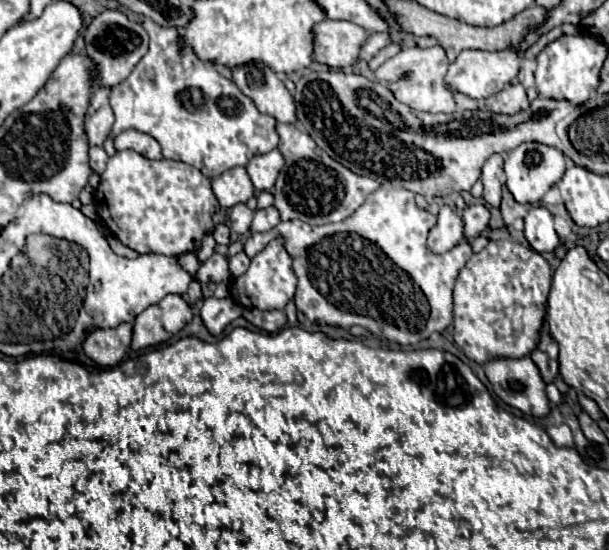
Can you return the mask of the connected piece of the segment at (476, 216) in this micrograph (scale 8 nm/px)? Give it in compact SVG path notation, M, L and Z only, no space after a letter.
M474 204L468 206L462 212L462 222L464 222L464 238L476 238L480 236L486 228L488 228L488 220L490 220L490 210L484 204Z

